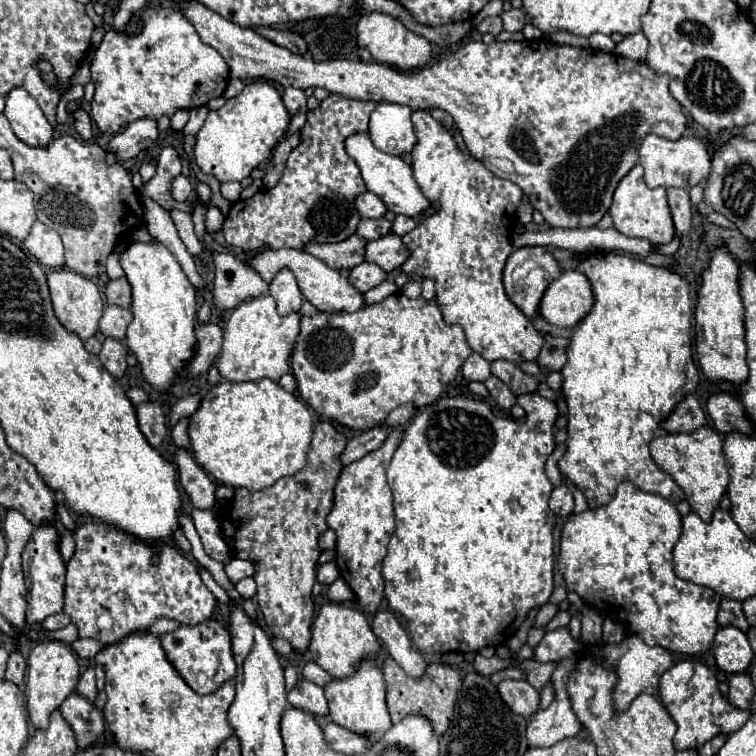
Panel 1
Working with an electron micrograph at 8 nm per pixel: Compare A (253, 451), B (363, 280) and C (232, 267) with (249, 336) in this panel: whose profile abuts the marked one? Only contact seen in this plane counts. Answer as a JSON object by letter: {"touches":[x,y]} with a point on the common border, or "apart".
{"A":{"touches":[250,380]},"B":"apart","C":{"touches":[247,299]}}

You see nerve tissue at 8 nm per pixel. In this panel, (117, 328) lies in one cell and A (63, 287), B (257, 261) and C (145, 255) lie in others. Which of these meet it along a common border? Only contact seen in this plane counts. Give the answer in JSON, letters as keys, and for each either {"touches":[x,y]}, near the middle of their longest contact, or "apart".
{"A":{"touches":[100,316]},"B":"apart","C":{"touches":[128,324]}}

